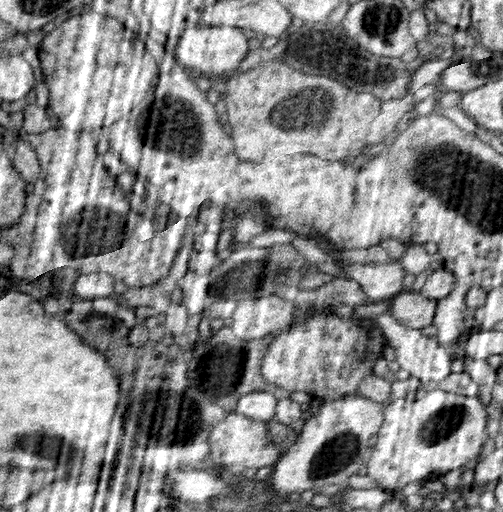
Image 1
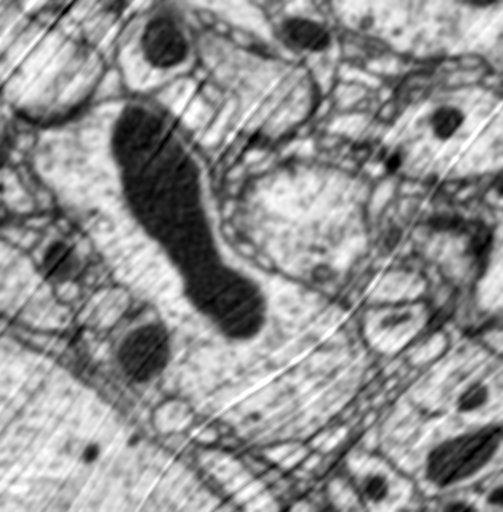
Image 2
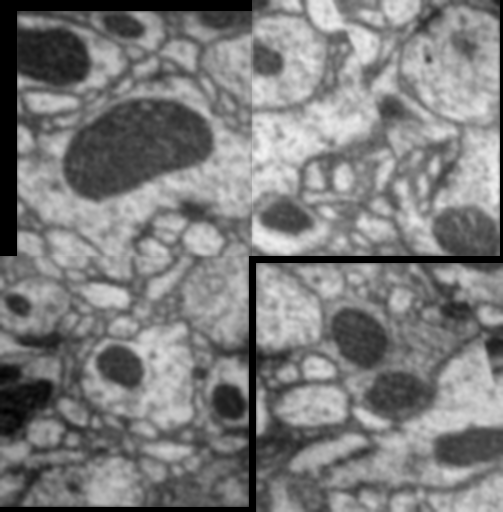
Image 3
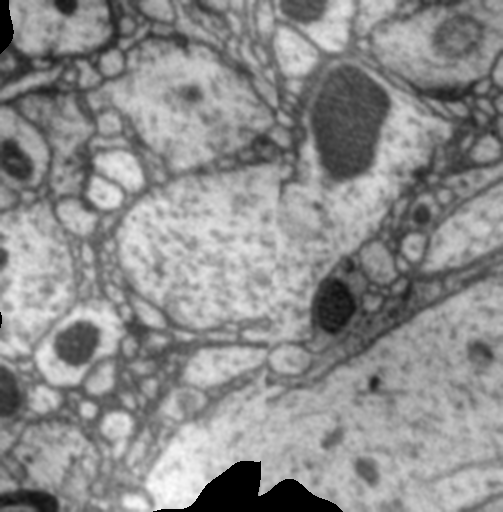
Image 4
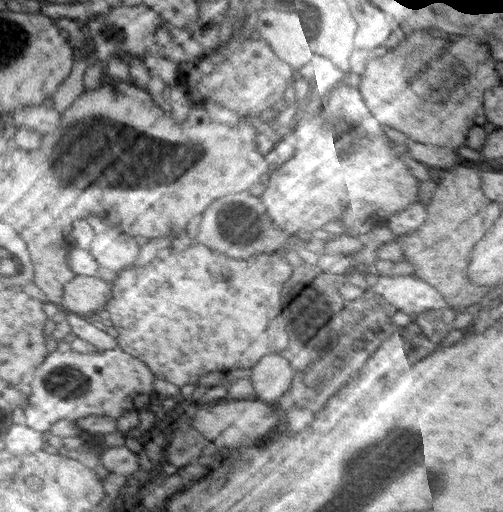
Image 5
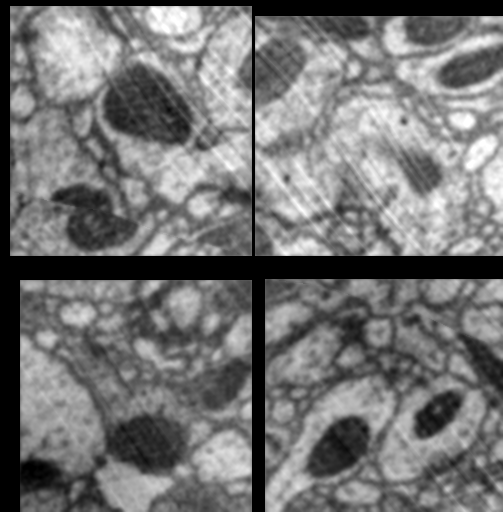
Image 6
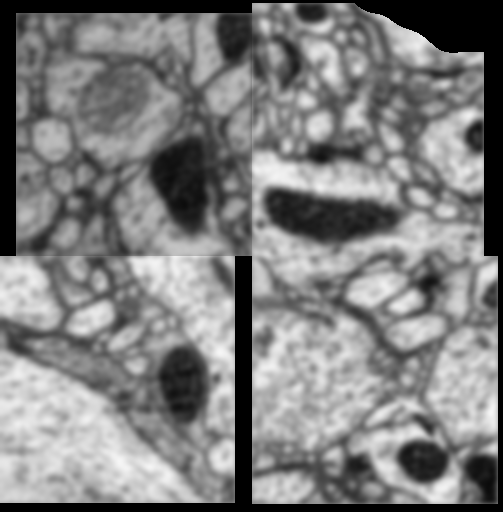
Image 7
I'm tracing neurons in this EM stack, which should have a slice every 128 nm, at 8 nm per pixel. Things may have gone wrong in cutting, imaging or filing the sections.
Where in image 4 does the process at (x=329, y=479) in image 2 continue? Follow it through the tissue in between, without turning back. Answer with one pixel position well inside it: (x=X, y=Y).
(x=104, y=380)

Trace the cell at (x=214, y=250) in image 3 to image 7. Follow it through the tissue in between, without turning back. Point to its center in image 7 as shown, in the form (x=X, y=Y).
(x=371, y=292)

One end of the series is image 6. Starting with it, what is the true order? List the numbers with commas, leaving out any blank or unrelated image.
6, 1, 3, 5, 7, 4, 2

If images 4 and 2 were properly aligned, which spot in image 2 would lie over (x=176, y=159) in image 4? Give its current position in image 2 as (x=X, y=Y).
(x=321, y=278)

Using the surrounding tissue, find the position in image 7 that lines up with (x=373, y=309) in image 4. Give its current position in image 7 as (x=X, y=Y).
(x=131, y=374)

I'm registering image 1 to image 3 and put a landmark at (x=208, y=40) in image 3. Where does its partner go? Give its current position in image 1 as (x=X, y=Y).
(x=363, y=91)

